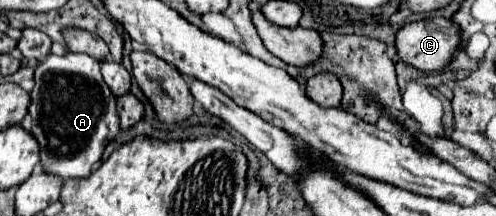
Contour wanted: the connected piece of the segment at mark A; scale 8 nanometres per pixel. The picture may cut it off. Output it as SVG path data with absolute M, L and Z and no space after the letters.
M67 53L63 57L47 55L35 69L31 99L31 133L41 149L43 171L61 179L89 177L93 165L101 161L107 139L113 139L121 131L115 97L101 77L101 63L85 53Z

